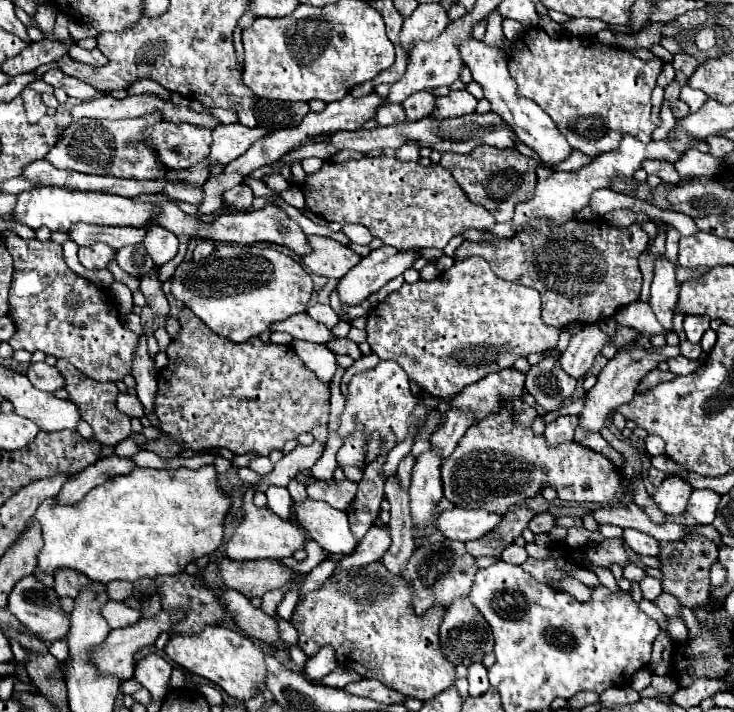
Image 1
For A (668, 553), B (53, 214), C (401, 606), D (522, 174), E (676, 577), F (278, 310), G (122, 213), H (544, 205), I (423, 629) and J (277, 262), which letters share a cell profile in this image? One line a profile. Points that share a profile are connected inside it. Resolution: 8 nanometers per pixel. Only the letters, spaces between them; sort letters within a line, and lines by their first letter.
A E
B G
C I
D
F J
H

